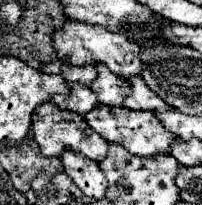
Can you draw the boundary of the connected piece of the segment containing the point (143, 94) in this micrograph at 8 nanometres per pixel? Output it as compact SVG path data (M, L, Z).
M140 76L128 78L126 84L130 86L130 94L122 102L124 108L128 108L128 110L152 110L152 112L172 110L172 108L168 108L168 104L164 100L156 98L156 94L144 84L144 80Z

